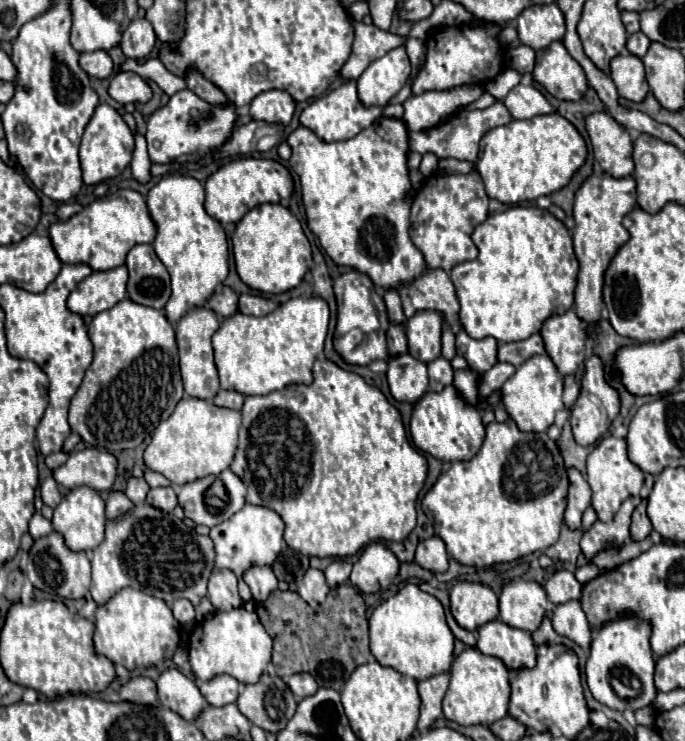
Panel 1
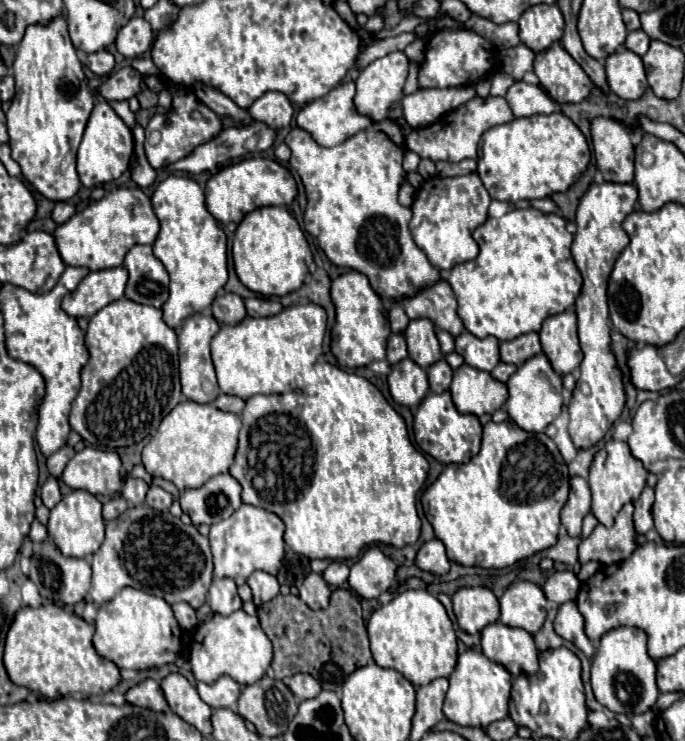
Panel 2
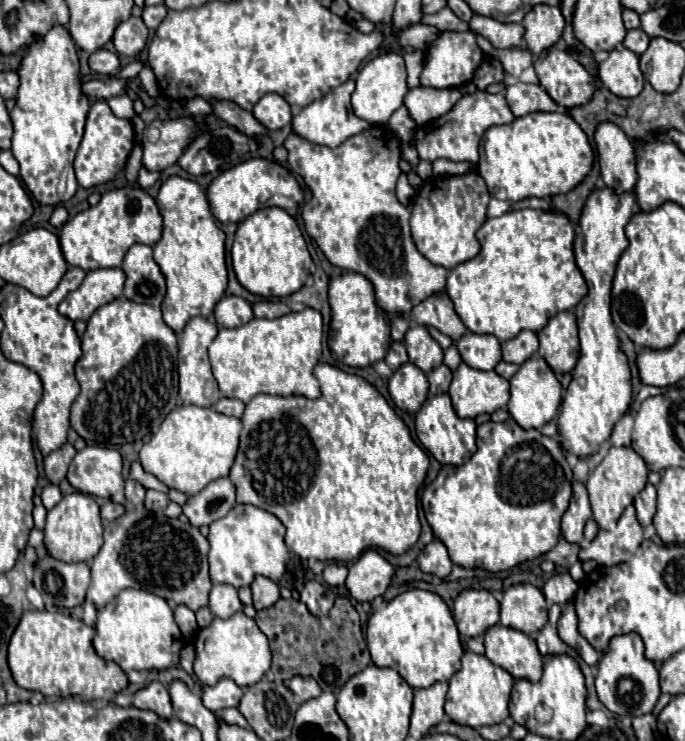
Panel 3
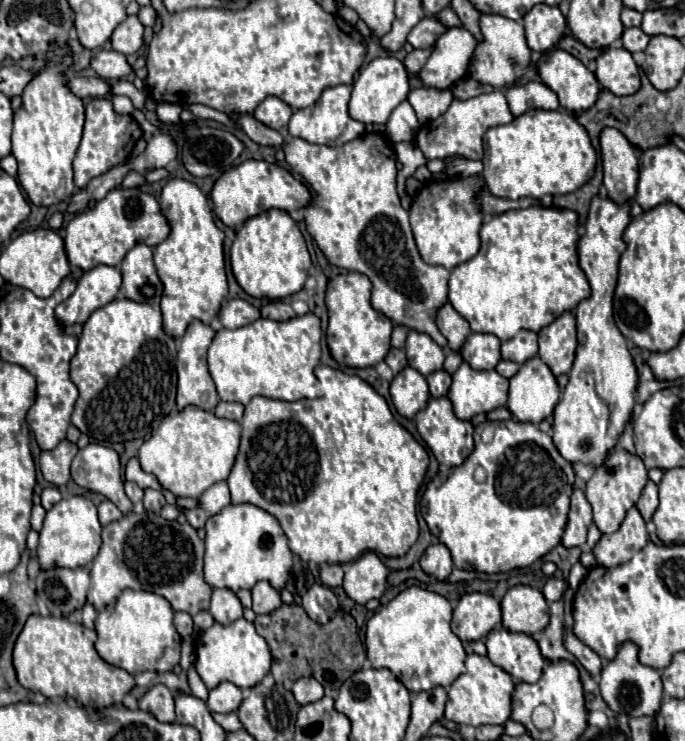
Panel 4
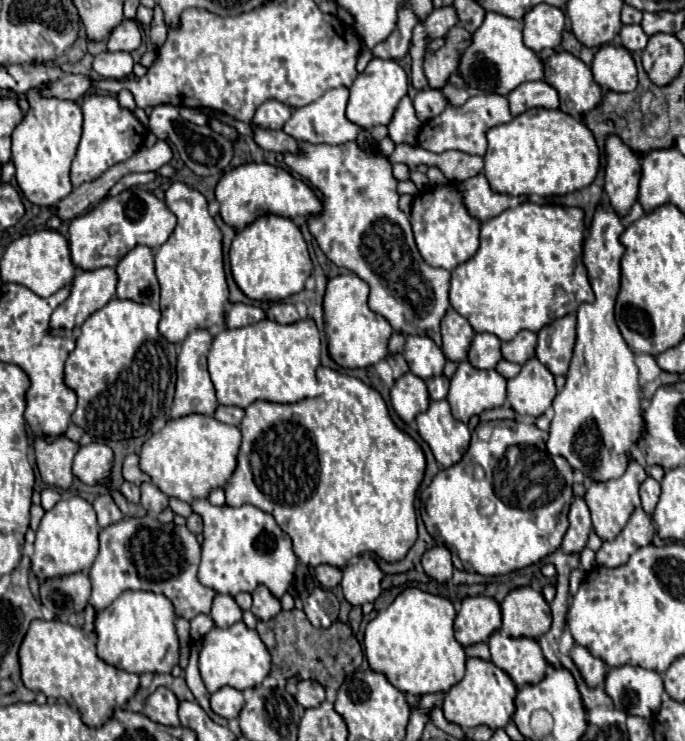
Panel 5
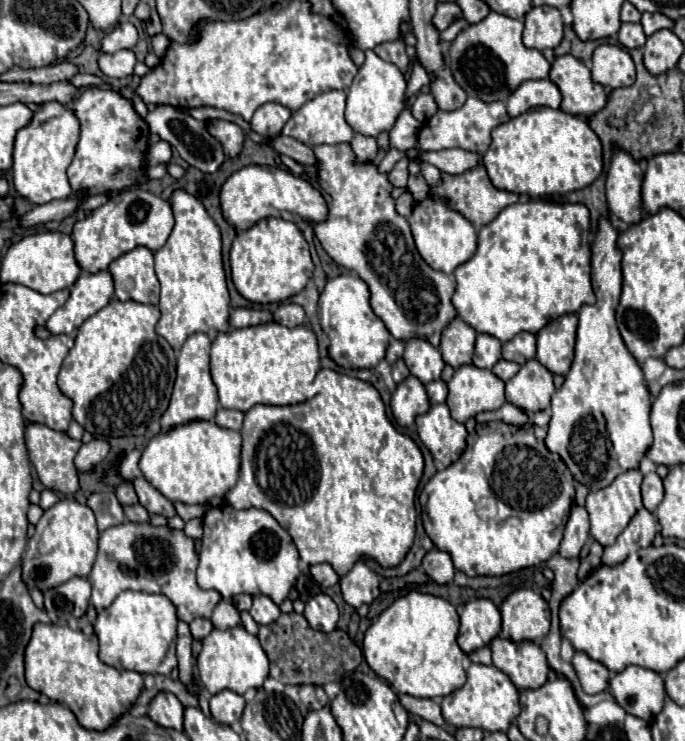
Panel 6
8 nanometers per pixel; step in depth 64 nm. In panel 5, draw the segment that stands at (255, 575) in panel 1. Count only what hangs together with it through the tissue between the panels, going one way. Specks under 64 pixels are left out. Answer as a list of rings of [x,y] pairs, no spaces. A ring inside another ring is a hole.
[[[262,584],[252,592],[252,598],[254,598],[252,612],[260,620],[270,620],[272,616],[276,616],[282,610],[280,600],[266,586],[262,586]]]

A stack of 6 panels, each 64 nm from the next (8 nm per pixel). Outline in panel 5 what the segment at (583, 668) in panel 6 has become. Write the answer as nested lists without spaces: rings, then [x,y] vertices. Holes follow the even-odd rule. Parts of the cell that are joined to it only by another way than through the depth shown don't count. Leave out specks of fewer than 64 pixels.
[[[574,644],[572,650],[570,650],[570,658],[572,658],[572,660],[576,662],[576,666],[580,668],[582,678],[586,680],[588,686],[596,686],[596,684],[600,684],[600,682],[604,680],[608,668],[606,668],[606,664],[604,664],[600,658],[592,656],[592,654],[588,652],[588,648],[584,648],[584,646],[580,646],[580,644]]]

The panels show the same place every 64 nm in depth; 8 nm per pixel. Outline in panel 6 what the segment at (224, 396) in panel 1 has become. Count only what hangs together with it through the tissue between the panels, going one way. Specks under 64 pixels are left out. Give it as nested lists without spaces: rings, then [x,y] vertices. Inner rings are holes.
[[[218,408],[216,412],[216,424],[224,426],[224,428],[232,428],[232,430],[240,430],[244,414],[240,410],[228,410],[228,408]]]

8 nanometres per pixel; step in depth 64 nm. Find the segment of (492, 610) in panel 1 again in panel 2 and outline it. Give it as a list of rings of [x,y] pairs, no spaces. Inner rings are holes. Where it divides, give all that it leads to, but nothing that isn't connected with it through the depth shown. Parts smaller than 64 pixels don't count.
[[[484,586],[458,588],[452,596],[452,604],[458,626],[468,634],[476,634],[500,618],[498,598]]]

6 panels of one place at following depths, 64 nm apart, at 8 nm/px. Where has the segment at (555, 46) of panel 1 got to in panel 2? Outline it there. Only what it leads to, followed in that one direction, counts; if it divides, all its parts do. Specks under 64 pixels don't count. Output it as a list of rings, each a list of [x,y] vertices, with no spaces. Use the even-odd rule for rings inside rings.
[[[560,42],[536,54],[534,74],[552,100],[576,104],[590,94],[592,82],[580,64],[562,48]]]

